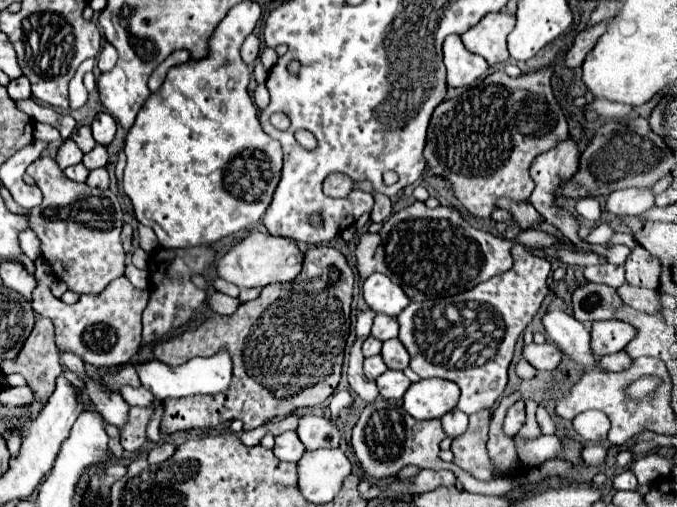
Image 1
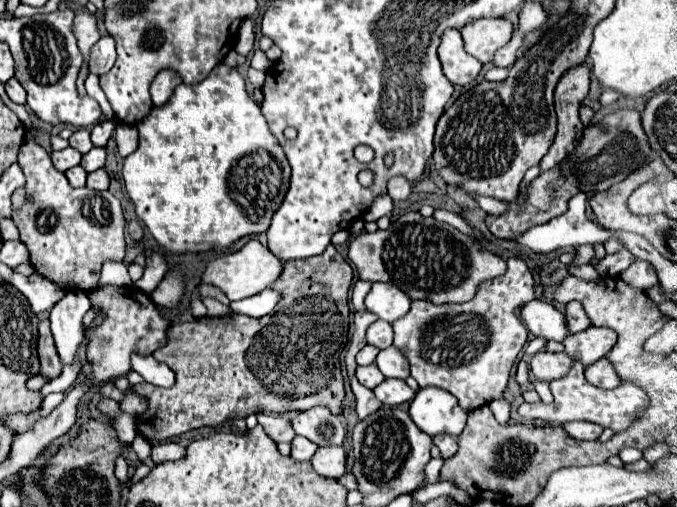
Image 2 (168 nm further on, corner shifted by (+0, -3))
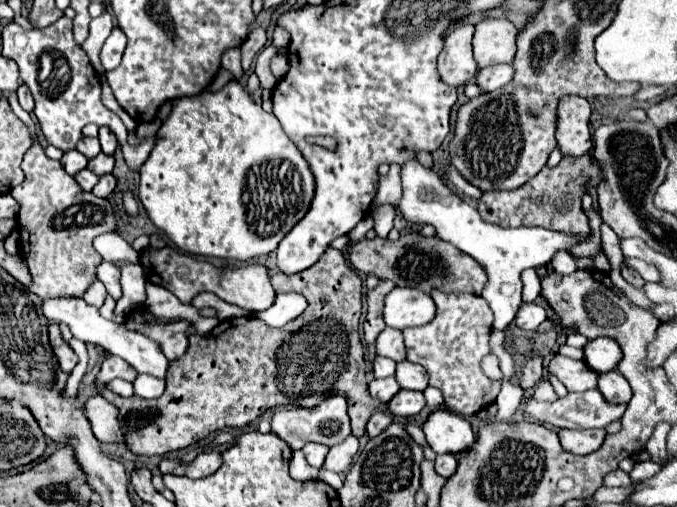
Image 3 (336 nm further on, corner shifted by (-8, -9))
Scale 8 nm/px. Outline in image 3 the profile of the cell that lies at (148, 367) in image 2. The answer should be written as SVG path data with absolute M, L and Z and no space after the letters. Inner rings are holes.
M57 296L57 298L45 298L43 300L43 314L49 322L55 322L55 324L61 324L65 322L73 336L83 340L83 342L95 342L95 344L101 344L109 354L115 354L115 356L121 356L123 360L127 360L135 370L137 374L151 374L151 376L157 376L161 380L167 378L167 370L169 370L169 360L165 358L165 354L161 352L161 348L149 340L147 336L139 334L139 332L131 332L131 330L125 330L123 324L115 324L111 320L105 320L99 310L95 306L89 306L83 298L69 298L69 296Z

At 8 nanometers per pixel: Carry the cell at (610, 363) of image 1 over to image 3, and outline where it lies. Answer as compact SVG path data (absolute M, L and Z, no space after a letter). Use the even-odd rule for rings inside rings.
M613 370L613 372L605 372L605 374L599 374L597 378L597 388L599 392L605 396L605 400L613 402L613 404L627 404L629 402L629 396L631 396L631 388L629 388L629 382L625 382L625 378Z

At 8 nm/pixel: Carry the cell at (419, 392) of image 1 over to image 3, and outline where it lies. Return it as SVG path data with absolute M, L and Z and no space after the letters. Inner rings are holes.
M439 404L423 424L425 438L435 454L457 454L471 448L475 442L473 428L467 418L451 412L445 404Z

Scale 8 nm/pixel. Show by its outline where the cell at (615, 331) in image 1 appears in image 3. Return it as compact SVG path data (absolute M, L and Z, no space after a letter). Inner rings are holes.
M595 338L589 340L583 348L585 352L585 364L595 370L597 374L615 370L621 360L621 348L613 338Z

